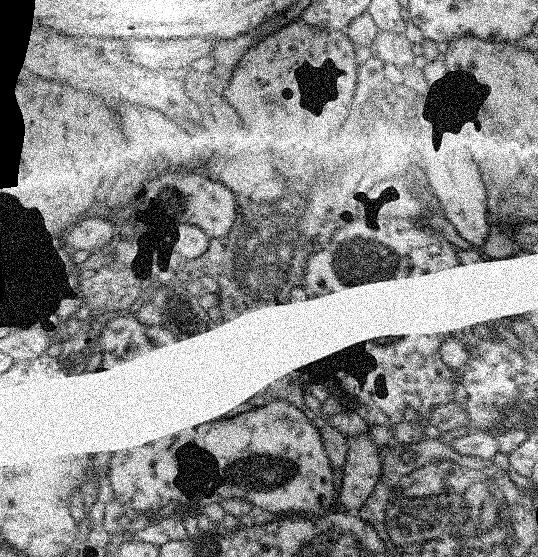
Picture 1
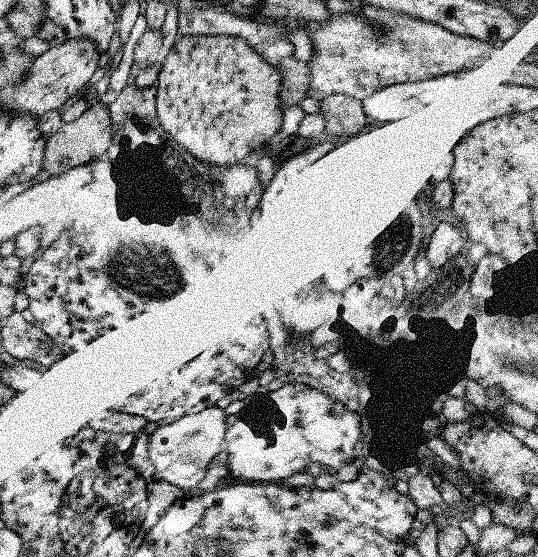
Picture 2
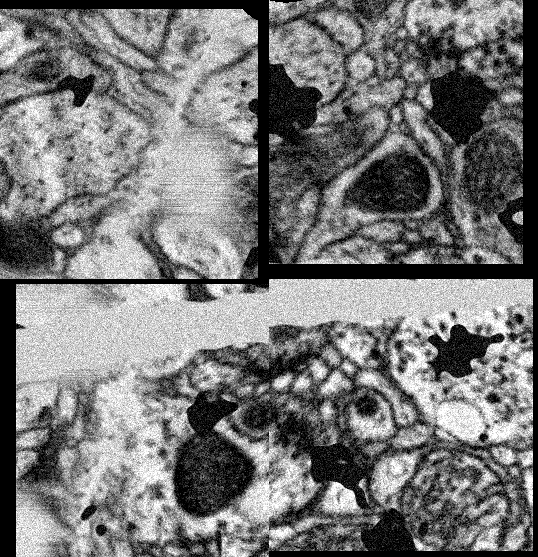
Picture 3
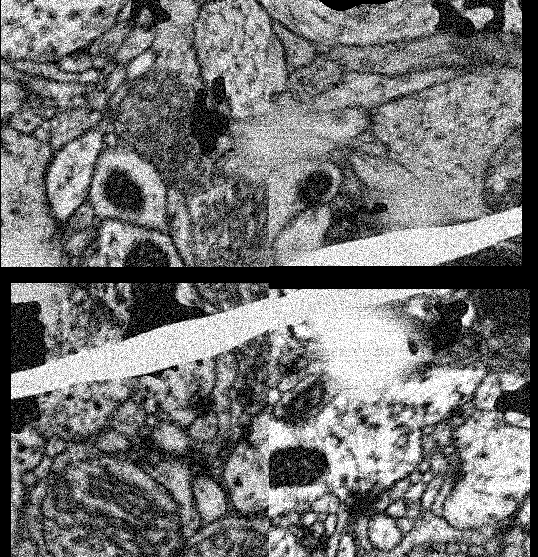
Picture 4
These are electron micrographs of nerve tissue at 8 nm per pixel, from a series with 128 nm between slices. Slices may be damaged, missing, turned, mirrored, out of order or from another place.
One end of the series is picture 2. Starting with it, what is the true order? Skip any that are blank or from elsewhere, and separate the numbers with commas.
2, 1, 4, 3

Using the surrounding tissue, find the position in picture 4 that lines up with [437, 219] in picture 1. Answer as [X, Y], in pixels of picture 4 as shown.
[87, 206]

